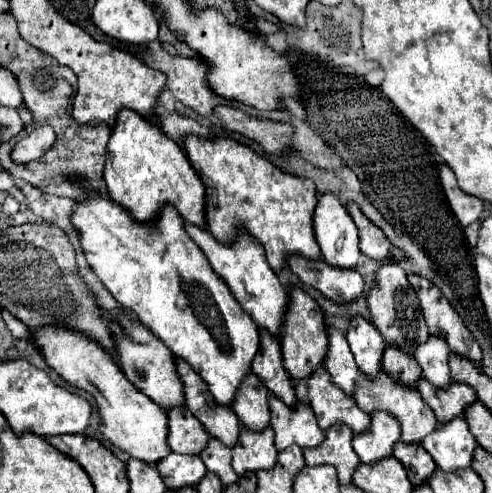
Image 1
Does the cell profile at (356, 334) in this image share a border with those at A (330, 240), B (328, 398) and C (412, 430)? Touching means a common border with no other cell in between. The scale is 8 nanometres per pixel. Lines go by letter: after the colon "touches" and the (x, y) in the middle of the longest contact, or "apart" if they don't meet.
A: apart
B: apart
C: touches (368, 375)

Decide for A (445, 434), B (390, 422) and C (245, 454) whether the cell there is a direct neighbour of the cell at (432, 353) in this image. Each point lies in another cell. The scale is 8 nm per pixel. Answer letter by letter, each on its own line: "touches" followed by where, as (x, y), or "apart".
A: apart
B: apart
C: apart

